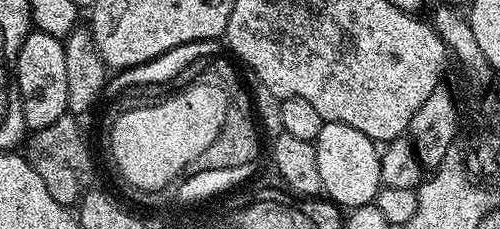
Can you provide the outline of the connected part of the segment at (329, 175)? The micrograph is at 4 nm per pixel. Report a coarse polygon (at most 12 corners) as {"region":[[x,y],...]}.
{"region":[[325,121],[314,144],[327,200],[348,211],[382,187],[377,142]]}

